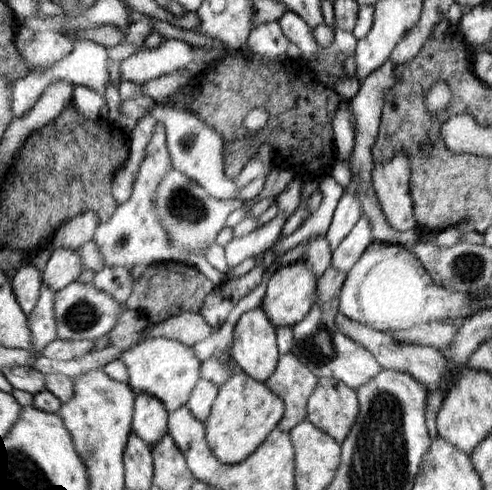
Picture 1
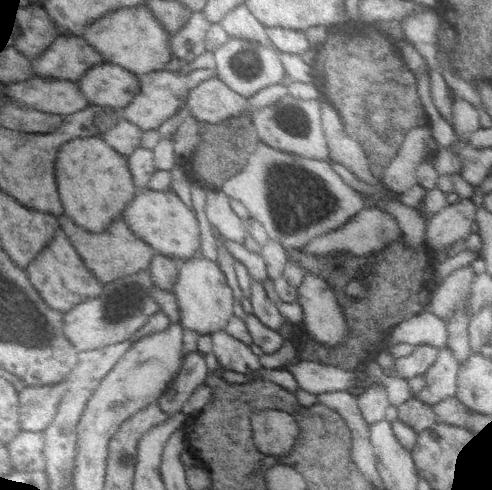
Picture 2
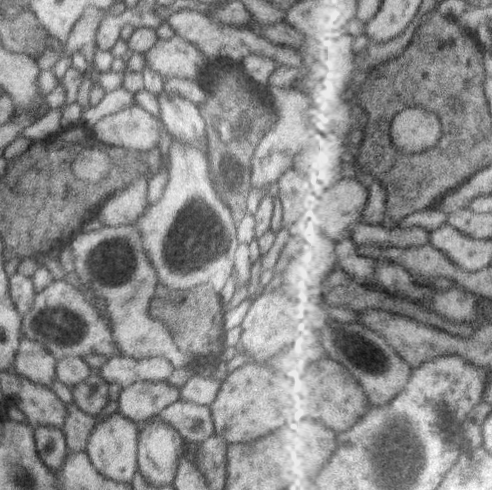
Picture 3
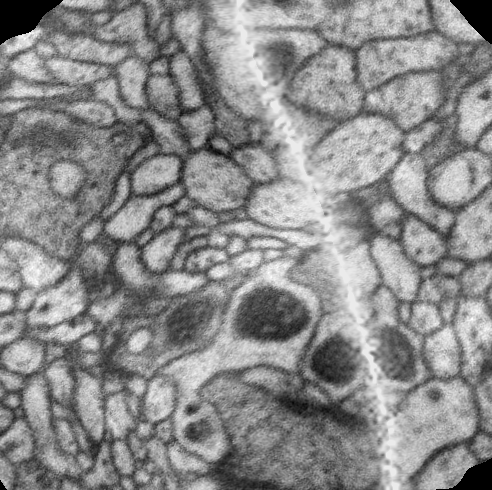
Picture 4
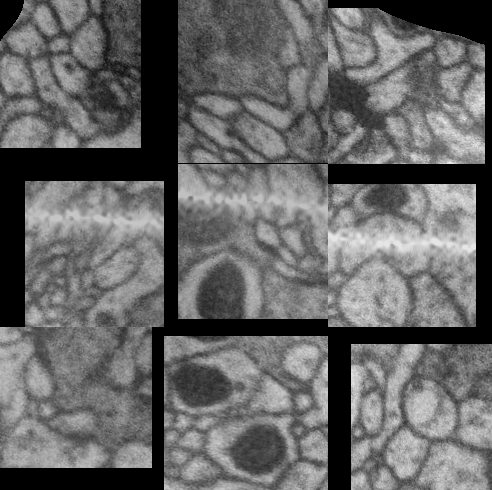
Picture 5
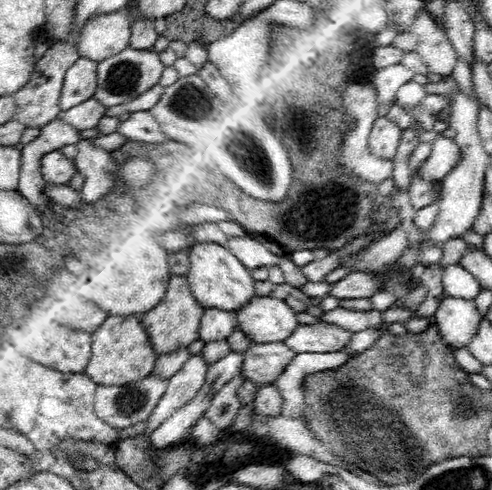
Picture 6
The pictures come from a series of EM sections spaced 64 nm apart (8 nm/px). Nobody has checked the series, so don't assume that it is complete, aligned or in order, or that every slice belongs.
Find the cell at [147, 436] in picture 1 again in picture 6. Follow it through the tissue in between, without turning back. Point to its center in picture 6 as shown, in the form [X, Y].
[11, 218]

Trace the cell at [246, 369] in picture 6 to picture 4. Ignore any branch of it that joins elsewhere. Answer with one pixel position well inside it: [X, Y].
[169, 135]

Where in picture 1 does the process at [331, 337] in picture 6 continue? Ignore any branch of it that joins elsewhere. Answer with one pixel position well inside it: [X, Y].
[348, 213]

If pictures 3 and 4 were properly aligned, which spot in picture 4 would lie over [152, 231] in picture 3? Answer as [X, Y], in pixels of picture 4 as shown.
[289, 350]

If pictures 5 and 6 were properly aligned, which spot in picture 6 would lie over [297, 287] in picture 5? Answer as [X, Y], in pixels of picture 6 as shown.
[200, 194]

